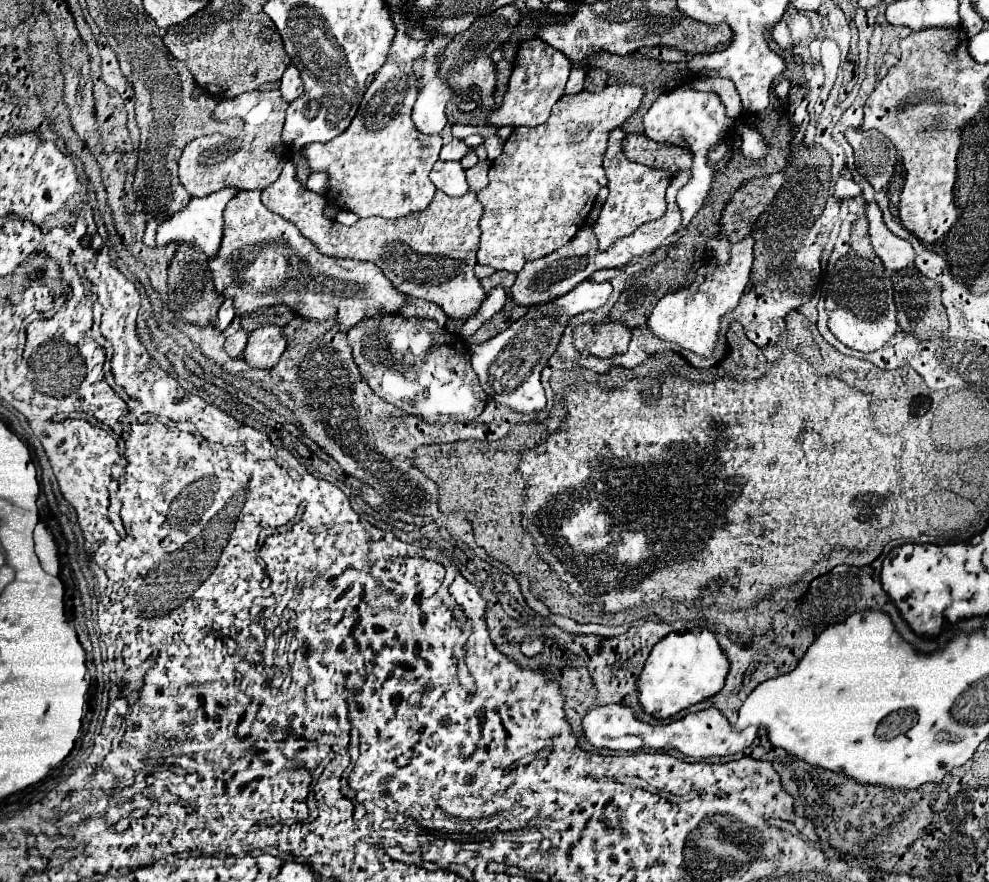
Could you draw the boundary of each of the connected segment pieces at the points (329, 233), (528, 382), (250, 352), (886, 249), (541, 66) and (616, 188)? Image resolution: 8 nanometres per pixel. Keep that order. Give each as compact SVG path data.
M287 162L277 182L261 192L261 200L271 212L293 222L299 232L317 246L321 254L373 262L405 296L433 302L441 306L447 318L467 322L479 312L485 300L485 290L475 278L473 268L477 264L475 252L479 246L479 218L483 212L481 204L477 202L477 192L489 182L487 170L487 162L475 164L473 168L466 170L469 184L467 194L451 198L445 192L437 190L433 202L423 212L413 212L399 220L383 220L373 216L345 226L325 218L323 196L303 188L299 178L295 178L295 166L291 162Z
M583 280L579 282L571 292L531 308L519 322L511 324L505 332L497 334L495 338L479 344L473 348L471 362L473 370L479 376L479 382L489 396L489 400L499 402L501 406L507 406L515 410L517 414L531 414L545 408L545 390L539 384L541 372L547 366L547 360L557 350L559 336L563 336L563 330L567 328L567 322L587 310L597 310L607 304L609 296L613 292L611 282L593 282Z
M263 326L249 334L243 356L249 366L269 370L279 362L285 348L287 348L287 342L285 342L283 330L277 326Z
M877 204L867 206L867 220L869 220L871 244L875 248L875 254L881 258L883 266L891 272L899 272L907 266L913 266L915 262L913 246L907 240L901 240L893 232L889 232Z
M541 38L525 40L519 46L515 68L509 78L509 88L503 98L503 104L501 104L501 108L497 108L489 114L489 124L515 126L515 128L543 124L549 118L553 104L563 96L569 72L571 72L571 64L563 52L549 46Z
M621 128L613 130L609 134L607 150L603 156L603 170L607 174L607 188L609 196L601 208L601 214L597 222L593 224L593 232L599 242L599 250L607 250L617 240L633 234L635 228L639 228L643 222L657 220L665 214L665 190L673 180L673 174L667 174L667 170L655 170L653 166L643 166L639 162L631 162L625 158L621 140L625 132Z

